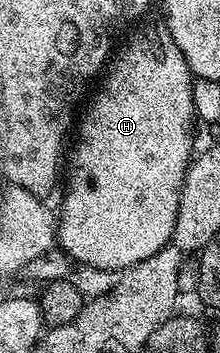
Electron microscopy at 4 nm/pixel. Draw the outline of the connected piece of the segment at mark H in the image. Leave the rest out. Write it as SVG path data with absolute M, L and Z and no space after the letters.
M164 25L139 32L106 77L81 123L73 168L69 171L69 188L55 223L56 242L74 264L117 273L151 257L172 240L181 186L195 151L193 83L195 76Z

